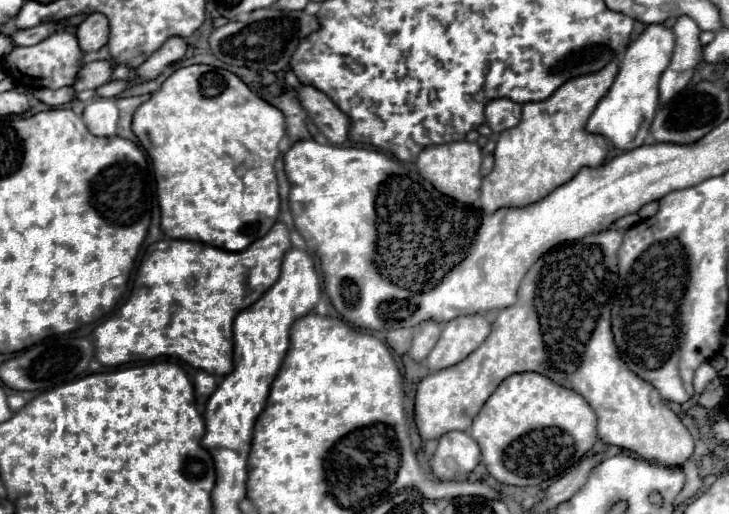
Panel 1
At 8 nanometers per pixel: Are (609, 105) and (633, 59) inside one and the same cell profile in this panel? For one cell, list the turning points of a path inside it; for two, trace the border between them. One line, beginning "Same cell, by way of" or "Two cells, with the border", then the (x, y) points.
Same cell, by way of (612, 105), (617, 96), (624, 90)

